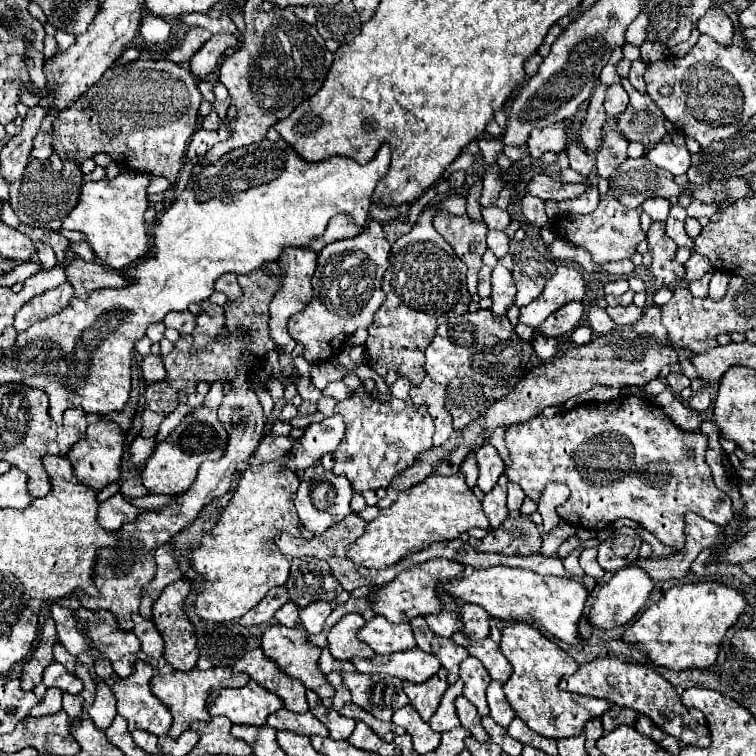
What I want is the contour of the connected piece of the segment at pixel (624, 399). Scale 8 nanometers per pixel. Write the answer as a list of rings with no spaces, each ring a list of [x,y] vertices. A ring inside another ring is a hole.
[[[621,396],[613,402],[585,402],[571,410],[559,412],[553,418],[537,416],[525,424],[509,426],[505,432],[505,444],[511,456],[511,466],[507,466],[505,472],[507,478],[519,484],[525,496],[533,502],[539,502],[541,492],[549,482],[567,484],[571,496],[563,506],[557,508],[557,514],[565,522],[599,530],[617,518],[629,518],[653,532],[665,546],[681,550],[685,544],[685,512],[695,512],[719,526],[725,526],[733,520],[731,498],[715,488],[711,470],[707,468],[707,442],[709,440],[705,434],[689,434],[677,428],[655,402],[635,396]],[[687,448],[695,450],[693,458],[687,456]]]

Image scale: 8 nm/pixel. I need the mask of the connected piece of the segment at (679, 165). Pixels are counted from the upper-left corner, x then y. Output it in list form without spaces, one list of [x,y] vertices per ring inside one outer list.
[[[659,142],[655,144],[647,154],[645,158],[657,166],[657,168],[663,168],[667,172],[671,172],[673,176],[681,176],[687,172],[689,168],[689,150],[685,146],[675,146],[673,142]]]

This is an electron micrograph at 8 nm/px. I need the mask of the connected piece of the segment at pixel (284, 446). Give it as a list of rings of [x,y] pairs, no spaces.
[[[267,434],[261,438],[255,454],[251,456],[249,464],[263,464],[263,462],[271,462],[271,460],[277,460],[279,456],[287,454],[293,444],[297,440],[293,440],[291,436],[273,436],[273,434]]]

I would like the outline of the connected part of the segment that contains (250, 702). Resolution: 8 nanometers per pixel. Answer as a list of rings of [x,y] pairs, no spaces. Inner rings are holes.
[[[249,680],[243,688],[221,688],[215,690],[207,700],[207,710],[211,716],[227,716],[233,724],[251,724],[251,726],[263,726],[267,716],[283,708],[283,702],[277,694],[273,694],[267,688],[261,688],[255,680]]]

